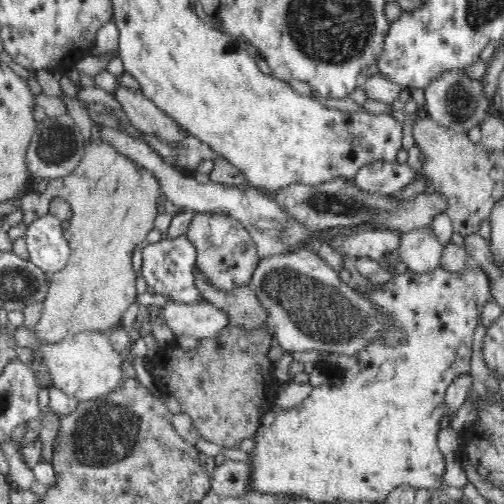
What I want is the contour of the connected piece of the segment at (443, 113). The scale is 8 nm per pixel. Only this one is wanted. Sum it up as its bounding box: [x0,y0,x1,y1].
[425,69,489,134]

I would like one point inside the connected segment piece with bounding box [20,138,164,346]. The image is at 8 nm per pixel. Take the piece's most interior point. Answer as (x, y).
(113, 200)

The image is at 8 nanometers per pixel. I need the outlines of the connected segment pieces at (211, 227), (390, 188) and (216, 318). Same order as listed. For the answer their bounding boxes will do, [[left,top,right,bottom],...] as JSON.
[[187,211,260,292],[354,160,415,194],[161,299,230,338]]

